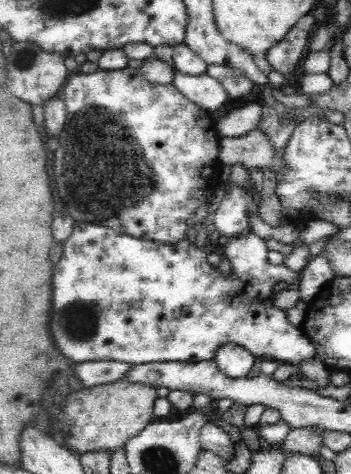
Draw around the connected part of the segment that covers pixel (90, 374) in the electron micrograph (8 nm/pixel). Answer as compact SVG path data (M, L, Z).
M84 361L73 363L73 375L79 379L83 388L90 388L97 385L114 383L121 380L130 363L121 361Z

